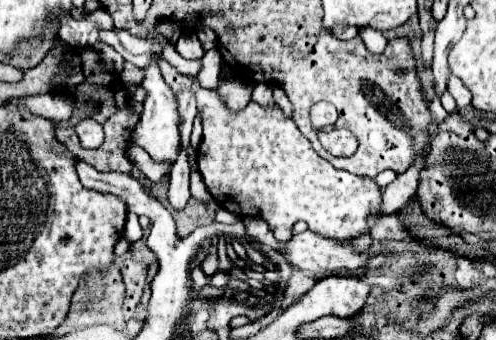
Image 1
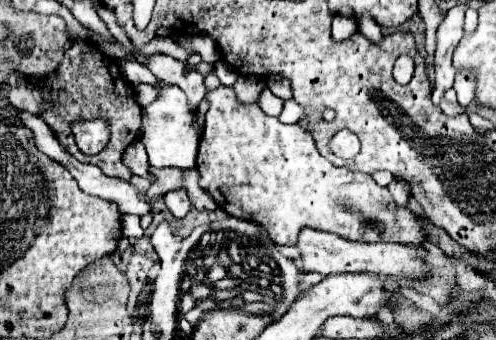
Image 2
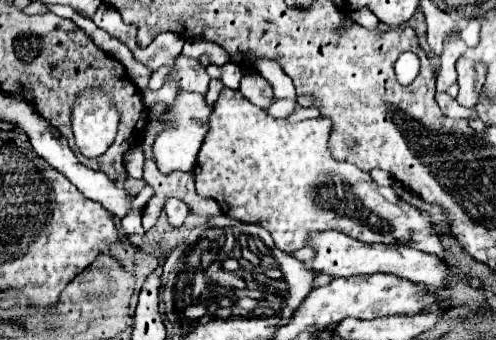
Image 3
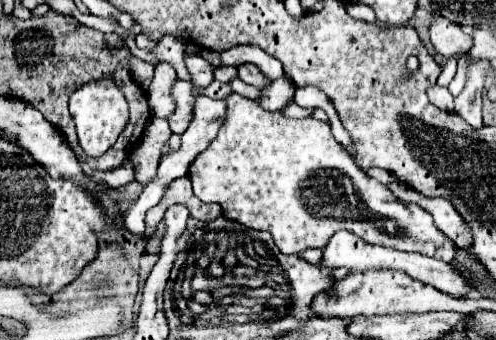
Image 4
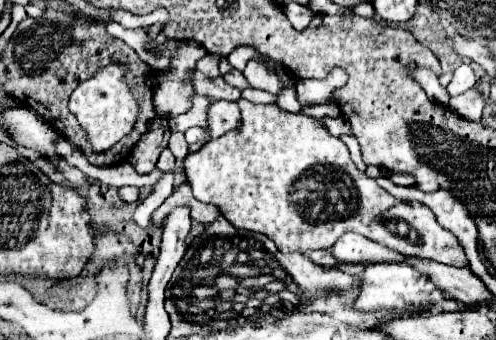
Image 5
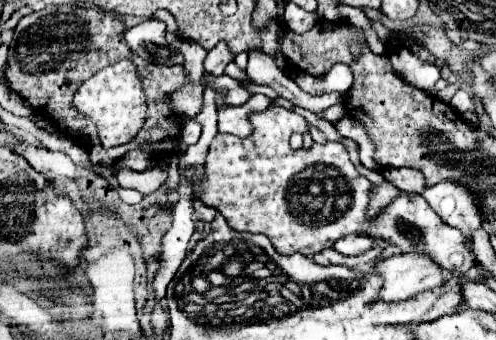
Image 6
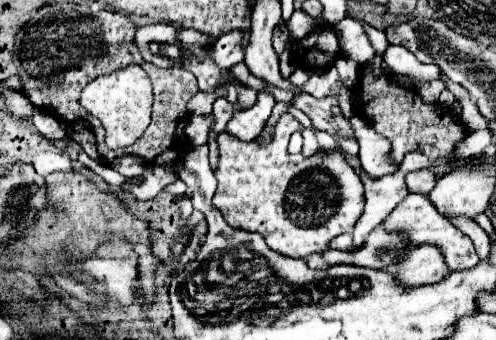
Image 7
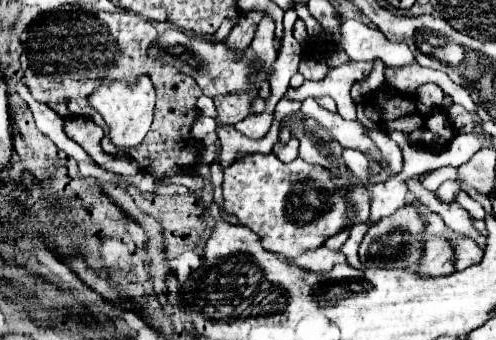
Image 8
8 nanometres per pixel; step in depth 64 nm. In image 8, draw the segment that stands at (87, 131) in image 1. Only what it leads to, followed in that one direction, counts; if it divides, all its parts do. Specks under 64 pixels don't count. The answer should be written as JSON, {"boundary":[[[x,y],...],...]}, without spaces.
{"boundary":[[[142,76],[138,80],[138,84],[128,86],[122,82],[108,82],[108,84],[100,84],[100,88],[96,88],[96,92],[90,96],[90,104],[92,108],[96,108],[102,118],[106,120],[108,128],[110,128],[110,140],[112,144],[120,146],[120,148],[128,148],[128,146],[136,146],[144,140],[146,132],[150,130],[152,124],[152,110],[154,110],[154,86],[152,82],[146,80],[146,76]]]}

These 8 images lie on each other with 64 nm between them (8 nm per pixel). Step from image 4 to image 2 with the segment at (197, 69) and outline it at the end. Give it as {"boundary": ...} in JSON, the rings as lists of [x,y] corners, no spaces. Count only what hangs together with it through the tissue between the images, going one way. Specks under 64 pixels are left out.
{"boundary":[[[156,54],[148,58],[148,68],[162,80],[164,84],[174,84],[188,94],[192,106],[198,106],[200,100],[206,96],[204,76],[198,74],[188,62],[180,62],[166,54]]]}

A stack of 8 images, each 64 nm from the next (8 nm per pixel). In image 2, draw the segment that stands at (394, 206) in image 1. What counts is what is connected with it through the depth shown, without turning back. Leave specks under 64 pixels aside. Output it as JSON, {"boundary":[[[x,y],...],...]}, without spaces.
{"boundary":[[[396,180],[394,184],[390,184],[390,186],[388,186],[388,190],[392,192],[394,202],[396,202],[398,206],[406,204],[406,202],[408,202],[408,198],[410,198],[410,184],[408,184],[406,180]]]}

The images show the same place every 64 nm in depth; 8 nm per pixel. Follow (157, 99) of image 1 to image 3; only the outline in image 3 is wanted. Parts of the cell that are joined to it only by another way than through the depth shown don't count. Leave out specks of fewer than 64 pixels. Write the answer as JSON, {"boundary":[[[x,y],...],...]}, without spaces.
{"boundary":[[[180,92],[178,96],[178,102],[170,108],[170,122],[168,122],[168,128],[156,138],[154,142],[154,160],[156,160],[156,166],[162,170],[162,172],[192,172],[194,164],[196,164],[196,156],[202,148],[202,142],[208,134],[208,120],[210,120],[210,114],[212,114],[214,106],[208,106],[206,104],[206,98],[204,94],[190,94],[190,92]]]}

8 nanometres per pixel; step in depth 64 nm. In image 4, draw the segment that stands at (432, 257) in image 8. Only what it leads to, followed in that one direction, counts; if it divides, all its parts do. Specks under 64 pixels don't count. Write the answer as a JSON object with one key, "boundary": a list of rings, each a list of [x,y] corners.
{"boundary":[[[364,270],[340,280],[332,294],[318,296],[312,306],[320,316],[354,318],[354,316],[384,316],[384,314],[408,314],[428,310],[450,310],[450,312],[476,312],[476,306],[464,306],[464,300],[454,300],[440,290],[410,278],[404,270]]]}

